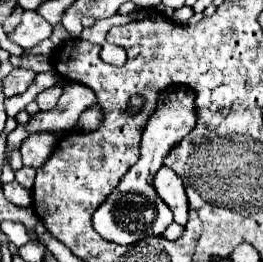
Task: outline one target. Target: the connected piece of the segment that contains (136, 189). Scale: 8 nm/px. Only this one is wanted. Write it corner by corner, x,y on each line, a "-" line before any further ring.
185,88
169,90
163,96
165,98
159,100
159,106
153,118
149,118
145,126
139,162
131,166
129,172
121,178
129,182
119,182
119,186
109,194
109,198
93,214
93,226
97,234
119,246
135,244
147,236
163,236
167,226
173,224
173,214
169,206
165,206
165,202
159,198
153,186
153,180
157,170
163,166
165,154
175,146
175,142
179,142
185,134
189,134
191,126
195,124
195,106
193,106
193,92

